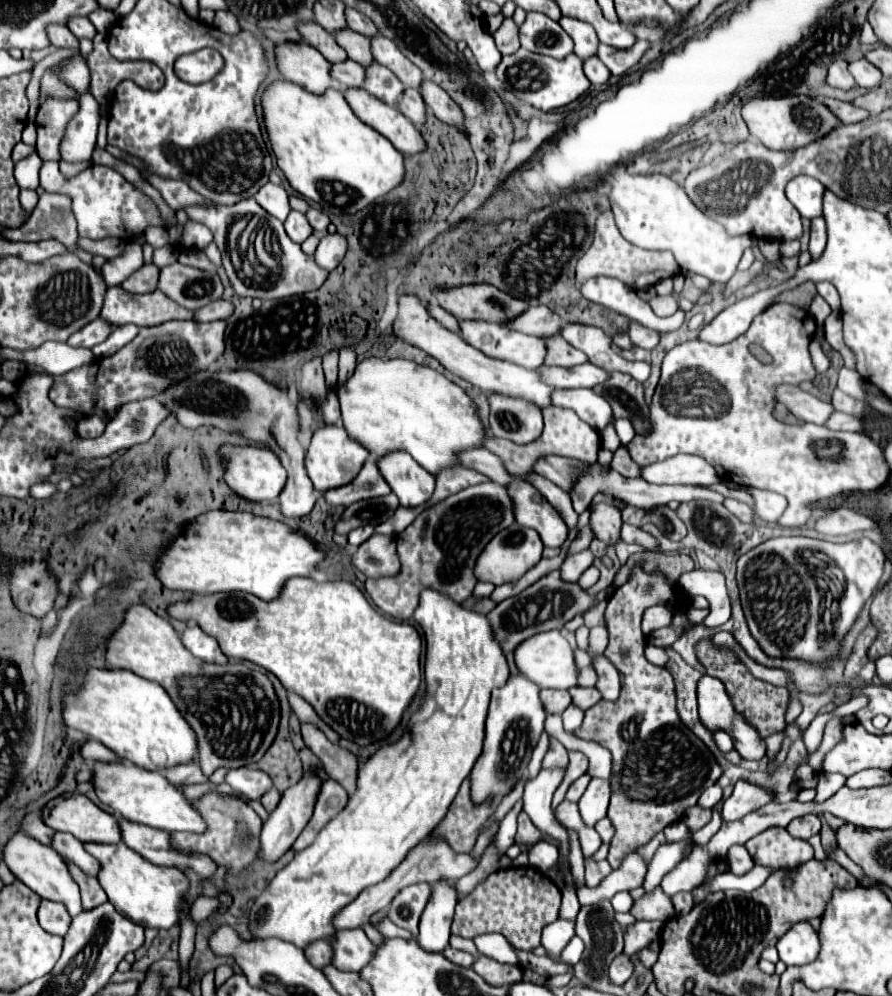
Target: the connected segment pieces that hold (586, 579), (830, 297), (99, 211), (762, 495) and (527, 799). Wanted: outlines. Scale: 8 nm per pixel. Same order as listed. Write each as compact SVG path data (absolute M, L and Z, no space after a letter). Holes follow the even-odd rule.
M589 567L589 569L579 577L579 585L581 585L583 589L589 589L591 585L597 583L597 579L599 579L599 569L597 569L597 567Z
M827 281L817 283L817 293L831 305L833 311L839 311L839 293L831 283L827 283Z
M45 161L41 171L41 187L49 193L63 193L71 197L73 203L73 213L77 217L79 225L79 235L89 237L89 239L101 239L101 237L119 237L125 241L131 241L139 231L145 227L157 223L163 225L159 209L155 203L137 191L131 183L127 183L115 169L105 167L105 165L91 165L89 169L77 173L75 177L67 179L59 171L59 165L55 161ZM153 207L153 211L149 211Z
M747 489L755 499L755 515L767 523L777 523L783 511L787 509L787 499L777 493L761 491L761 489Z
M555 767L555 769L541 769L535 779L529 779L523 793L523 811L531 817L531 821L541 833L547 833L561 841L561 853L565 855L567 863L567 849L569 849L567 831L557 823L557 819L553 819L551 813L551 797L555 789L561 785L563 777L565 769Z

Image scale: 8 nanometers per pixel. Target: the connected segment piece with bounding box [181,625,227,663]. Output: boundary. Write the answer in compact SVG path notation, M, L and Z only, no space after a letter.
M189 625L181 637L185 647L199 659L209 663L227 663L227 657L221 653L219 643L207 635L199 625Z

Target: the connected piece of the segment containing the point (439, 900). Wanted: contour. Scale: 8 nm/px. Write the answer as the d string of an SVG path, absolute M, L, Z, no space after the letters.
M447 881L433 885L433 895L421 915L419 935L415 941L421 949L431 953L441 953L449 945L449 929L453 919L453 909L457 905L457 893L447 885Z

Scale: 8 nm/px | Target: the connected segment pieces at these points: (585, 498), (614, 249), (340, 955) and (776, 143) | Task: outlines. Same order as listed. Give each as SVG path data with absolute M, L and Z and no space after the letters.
M597 463L597 467L593 467L593 471L589 471L589 475L585 475L585 483L581 483L581 491L577 491L577 495L571 495L573 499L573 507L577 513L583 513L589 509L591 499L599 492L603 492L609 500L617 499L627 505L633 507L641 507L641 509L649 509L661 503L669 503L669 501L677 501L677 503L687 503L687 501L697 501L697 499L705 499L705 501L713 501L713 503L723 503L725 497L717 491L711 491L709 487L699 487L699 485L655 485L649 483L645 479L625 479L623 475L617 471L601 471L601 465Z
M605 211L595 225L595 239L593 245L589 247L589 251L579 259L577 263L577 277L575 277L575 287L581 289L581 285L587 279L593 277L613 277L613 279L621 279L627 287L631 287L633 291L645 289L645 287L653 287L657 281L667 279L667 277L675 277L679 273L679 265L673 259L673 255L669 251L645 251L639 249L635 245L631 245L629 241L625 241L615 225L615 217L611 211Z
M361 927L339 931L337 943L331 945L337 951L337 963L333 965L341 971L361 971L377 953L377 947L367 939Z
M793 95L793 97L767 97L767 99L751 99L743 107L743 119L749 127L751 137L761 141L765 147L773 151L795 151L813 141L827 137L833 129L841 125L837 115L819 99L809 95Z

